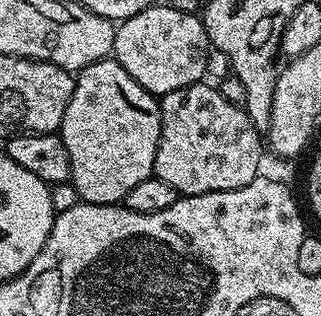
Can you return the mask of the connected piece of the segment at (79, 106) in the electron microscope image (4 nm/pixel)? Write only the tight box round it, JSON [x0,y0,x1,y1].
[57,59,161,204]

